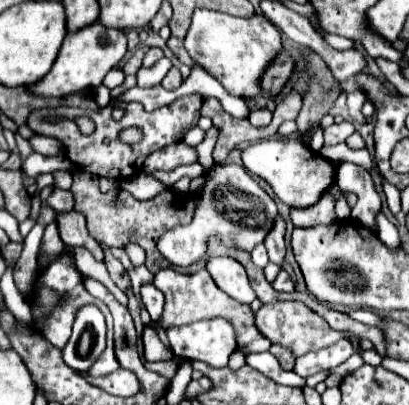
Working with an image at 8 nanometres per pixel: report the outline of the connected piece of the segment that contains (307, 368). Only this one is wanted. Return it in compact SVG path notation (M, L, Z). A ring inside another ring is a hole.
M340 339L338 343L334 343L326 349L312 351L312 353L298 357L296 365L294 365L294 373L298 373L300 377L310 377L314 373L334 369L340 363L344 363L352 353L354 353L352 343L348 339Z

